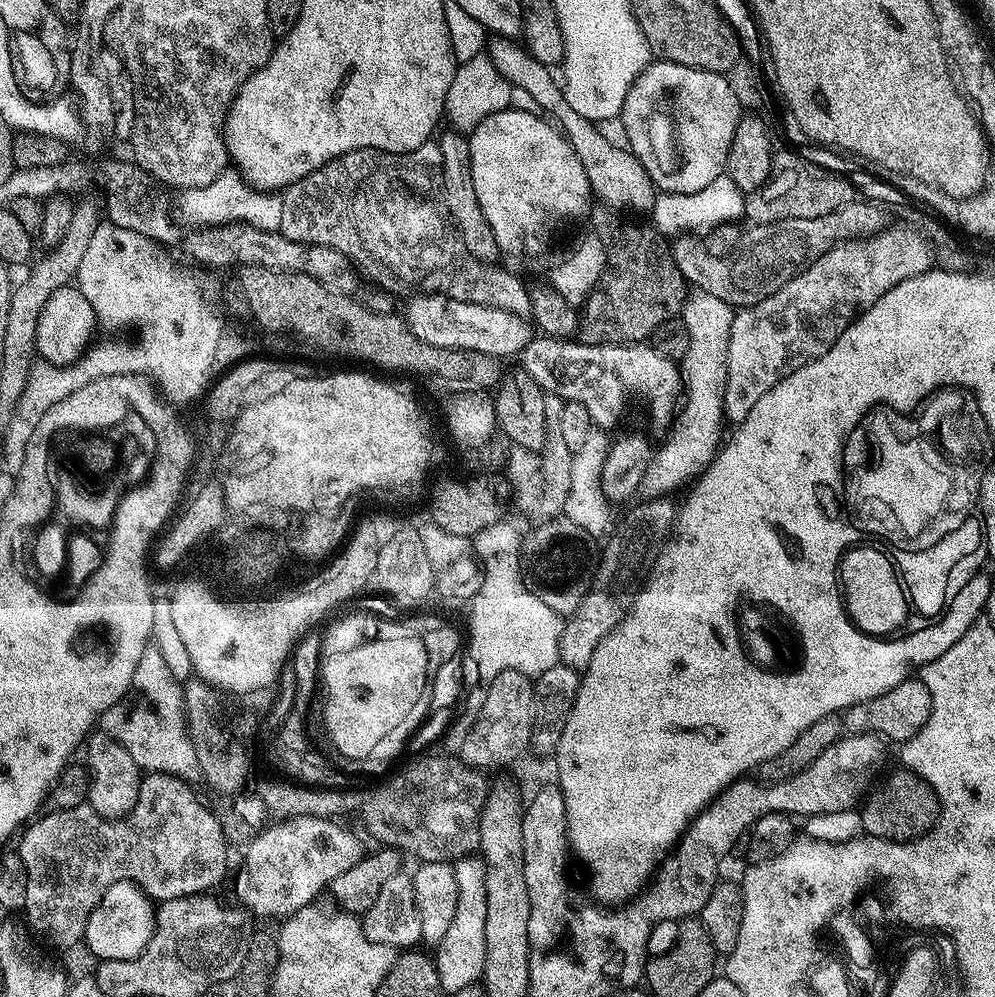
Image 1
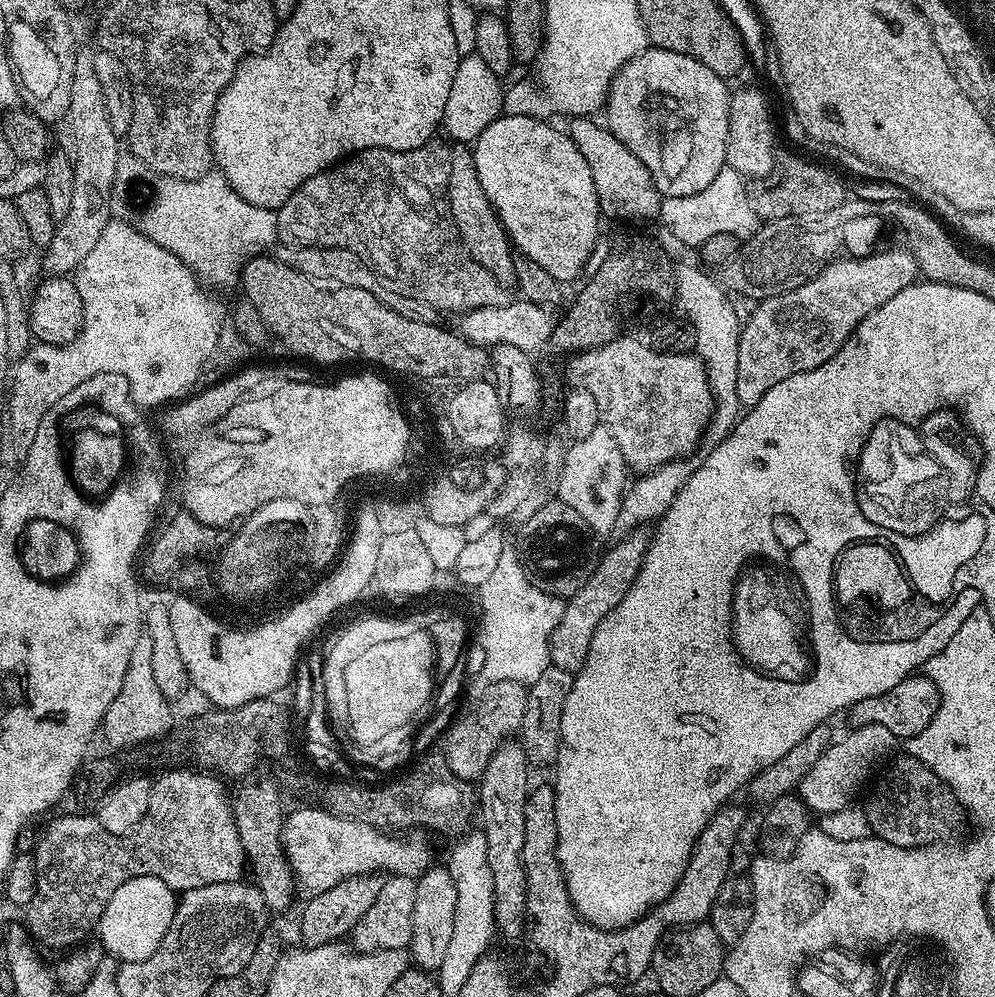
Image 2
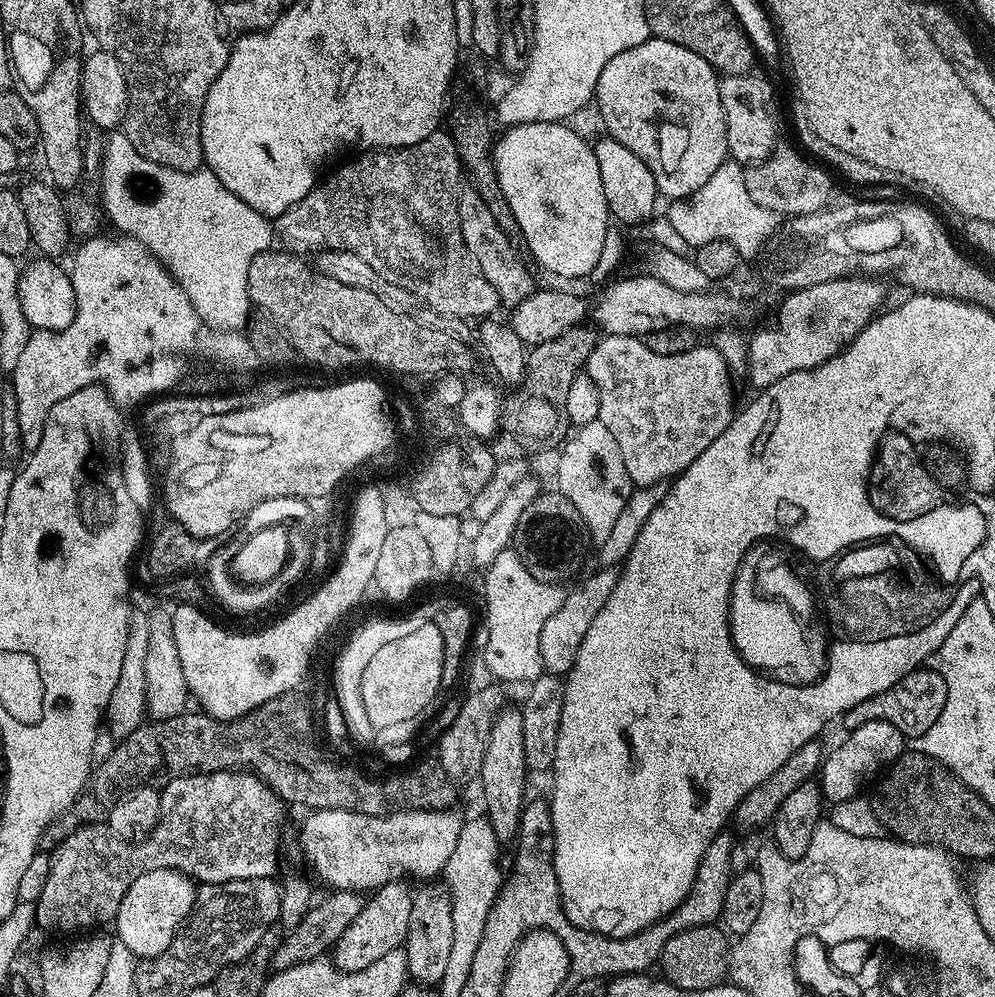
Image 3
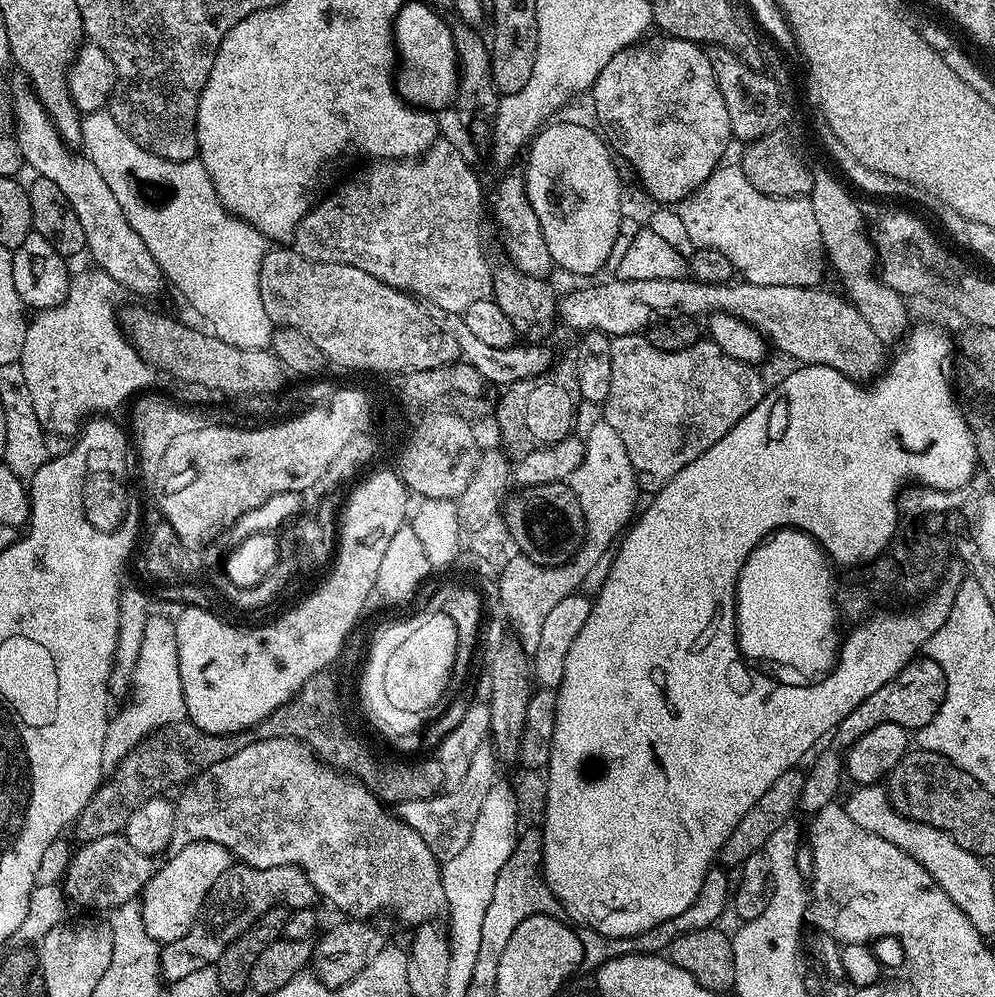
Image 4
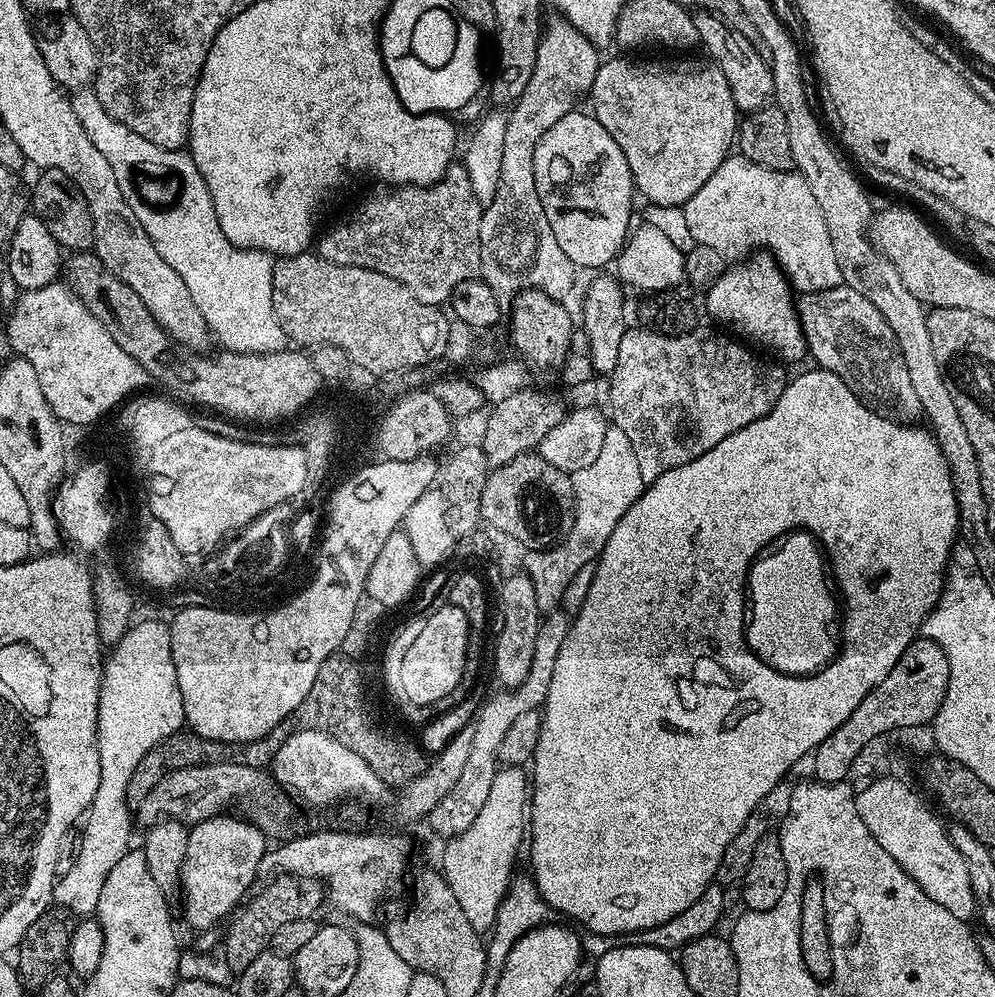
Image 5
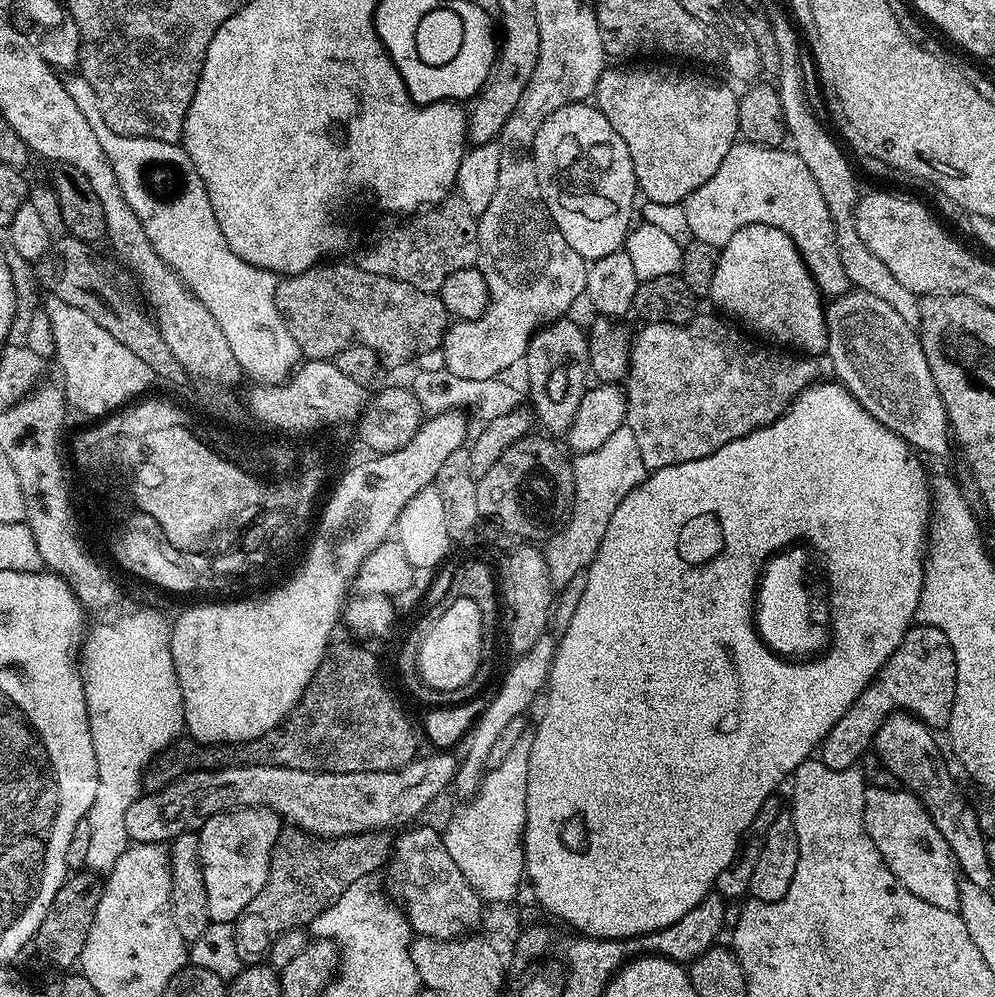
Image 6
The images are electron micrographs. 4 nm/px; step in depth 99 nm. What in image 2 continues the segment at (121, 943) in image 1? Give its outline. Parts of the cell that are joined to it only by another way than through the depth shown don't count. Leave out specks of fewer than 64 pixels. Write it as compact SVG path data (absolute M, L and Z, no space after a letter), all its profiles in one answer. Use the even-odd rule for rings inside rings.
M135 876L122 882L122 886L114 890L100 915L99 947L107 955L109 952L110 955L117 956L117 961L125 964L150 958L150 954L158 950L162 938L166 938L170 930L177 903L177 893L157 876Z

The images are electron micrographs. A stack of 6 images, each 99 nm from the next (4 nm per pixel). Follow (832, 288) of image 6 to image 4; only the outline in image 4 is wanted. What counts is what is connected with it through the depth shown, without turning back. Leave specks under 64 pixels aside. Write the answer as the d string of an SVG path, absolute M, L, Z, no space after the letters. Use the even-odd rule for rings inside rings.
M721 166L688 199L680 201L678 211L697 248L722 250L747 283L810 288L823 281L825 265L818 255L822 245L811 199L767 196L753 186L739 166Z

